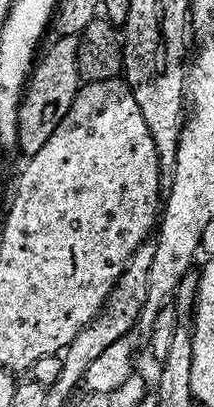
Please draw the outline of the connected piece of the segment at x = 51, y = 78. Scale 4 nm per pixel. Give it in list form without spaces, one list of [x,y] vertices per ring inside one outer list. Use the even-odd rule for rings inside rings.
[[[61,35],[53,40],[52,48],[35,60],[32,73],[28,76],[28,86],[24,88],[24,99],[20,103],[16,142],[18,151],[21,151],[24,157],[38,153],[38,149],[42,149],[46,141],[50,141],[50,133],[58,129],[58,121],[66,117],[66,109],[70,109],[76,92],[82,86],[76,64],[77,36]]]

